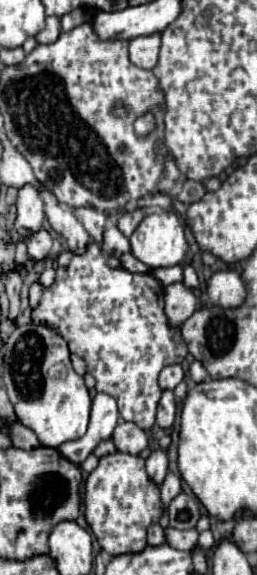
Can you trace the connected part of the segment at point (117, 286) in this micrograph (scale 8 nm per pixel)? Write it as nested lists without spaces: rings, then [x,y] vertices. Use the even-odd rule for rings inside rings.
[[[89,242],[87,250],[81,254],[65,250],[57,256],[55,282],[43,292],[39,306],[33,310],[33,322],[55,330],[67,340],[71,354],[85,360],[89,374],[97,382],[95,390],[117,400],[123,420],[131,420],[143,430],[149,430],[155,424],[155,410],[163,392],[157,382],[159,372],[187,356],[187,344],[183,342],[181,328],[171,326],[165,316],[165,292],[155,276],[133,274],[123,266],[111,268],[101,252],[101,246],[95,242]]]

